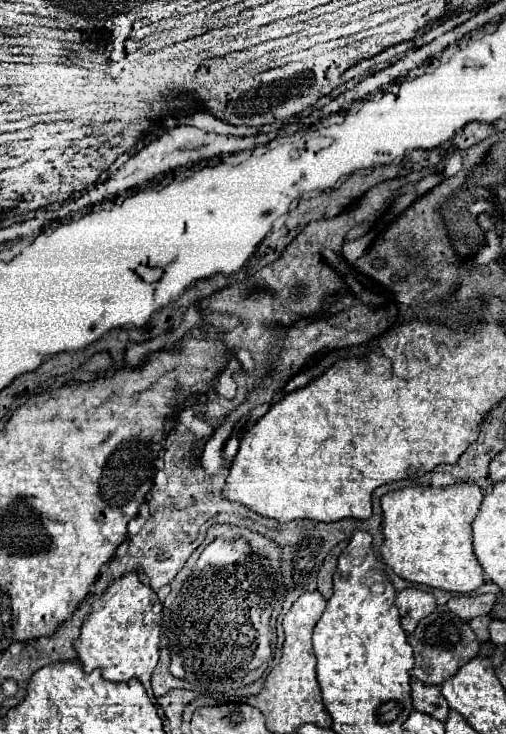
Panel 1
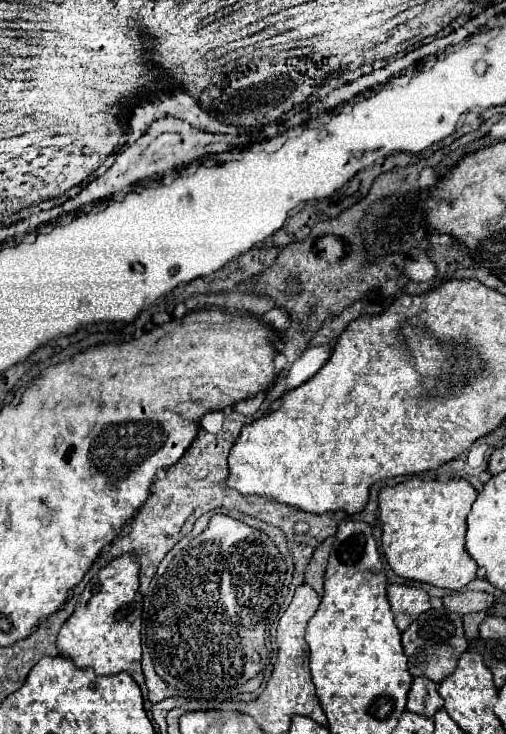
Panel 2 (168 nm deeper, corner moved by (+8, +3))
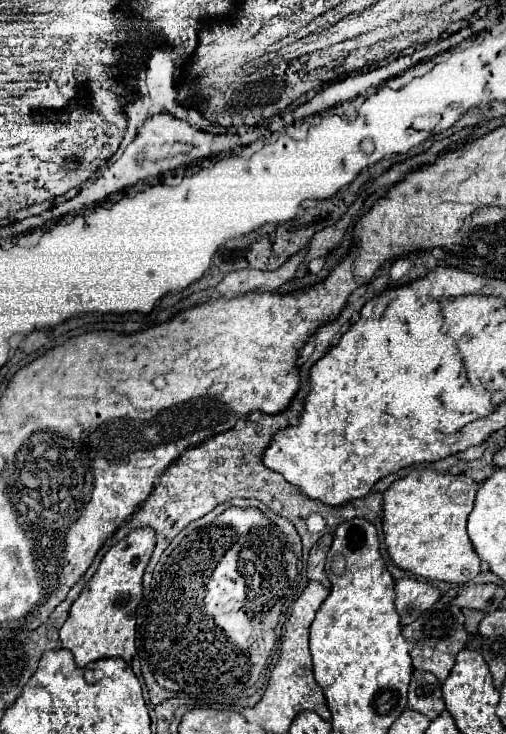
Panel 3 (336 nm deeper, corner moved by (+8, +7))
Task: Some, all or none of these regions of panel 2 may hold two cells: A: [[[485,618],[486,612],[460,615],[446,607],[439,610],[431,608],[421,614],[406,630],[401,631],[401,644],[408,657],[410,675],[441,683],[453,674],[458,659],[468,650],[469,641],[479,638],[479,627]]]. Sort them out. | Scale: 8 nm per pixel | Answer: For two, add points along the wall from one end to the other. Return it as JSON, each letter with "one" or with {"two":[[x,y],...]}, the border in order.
{"A":{"two":[[463,615],[462,629],[464,635],[469,640]]}}

